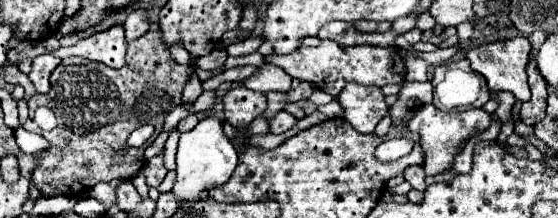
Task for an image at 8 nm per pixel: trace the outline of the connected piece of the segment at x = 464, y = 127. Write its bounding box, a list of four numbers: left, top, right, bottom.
[410,104,490,176]

